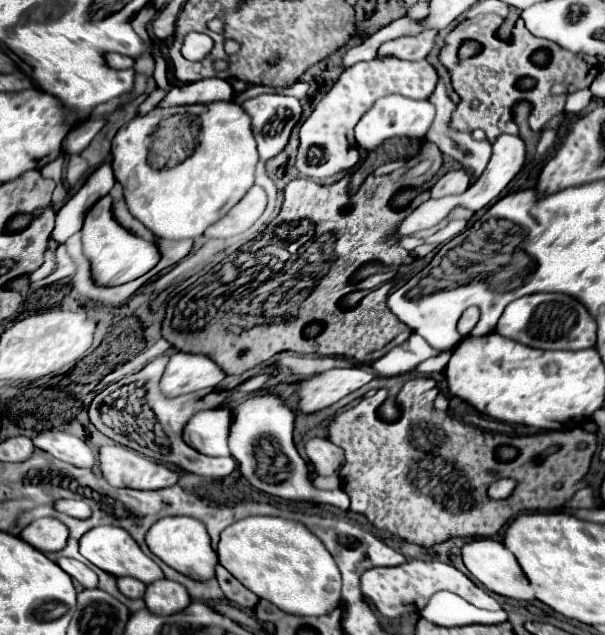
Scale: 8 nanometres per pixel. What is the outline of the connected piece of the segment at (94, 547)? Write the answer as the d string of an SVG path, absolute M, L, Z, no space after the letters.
M99 526L85 532L79 540L79 552L97 568L113 574L113 576L133 576L145 584L151 584L163 576L161 568L139 548L139 544L121 528L115 526Z

